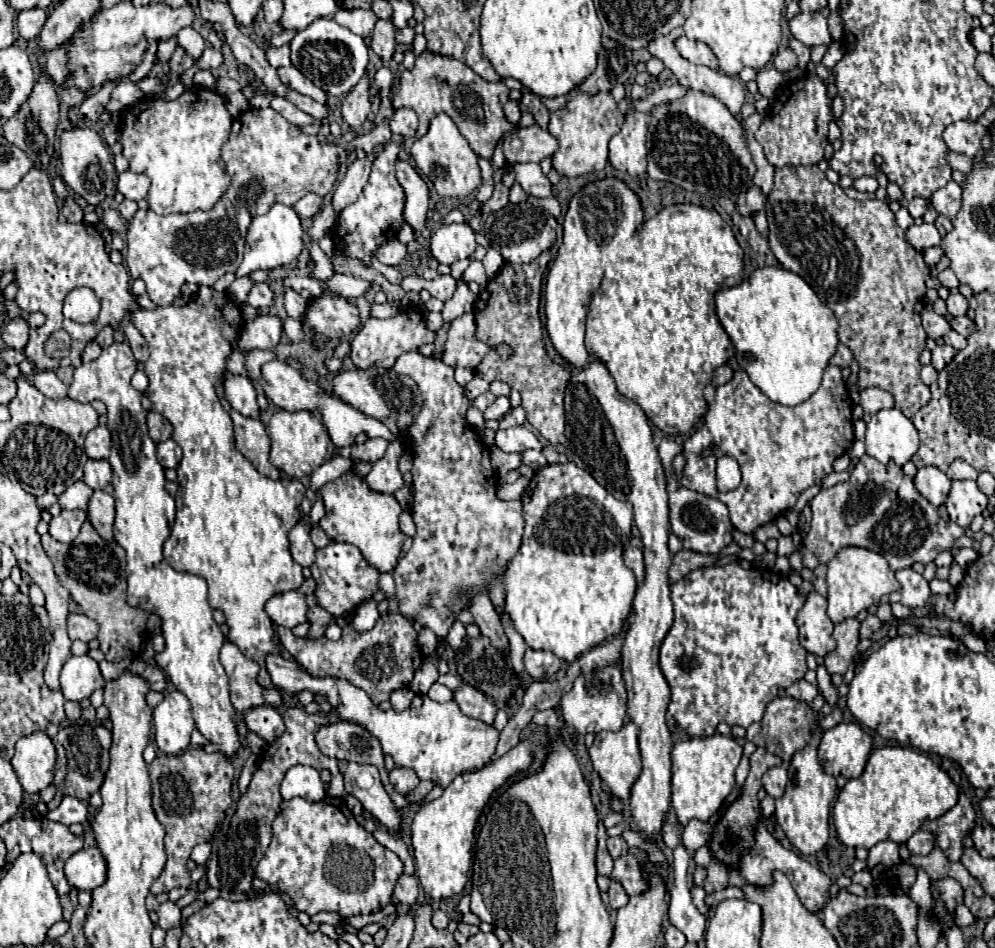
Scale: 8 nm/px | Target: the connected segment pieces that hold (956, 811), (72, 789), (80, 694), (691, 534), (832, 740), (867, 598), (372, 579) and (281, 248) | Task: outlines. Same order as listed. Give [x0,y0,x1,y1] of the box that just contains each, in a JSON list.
[[922,791,974,860],[52,724,112,800],[60,656,106,700],[670,486,732,554],[818,722,872,778],[826,546,900,624],[310,542,380,616],[236,204,304,278]]

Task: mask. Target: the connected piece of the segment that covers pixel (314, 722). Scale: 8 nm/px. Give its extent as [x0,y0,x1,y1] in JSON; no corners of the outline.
[206,706,346,896]

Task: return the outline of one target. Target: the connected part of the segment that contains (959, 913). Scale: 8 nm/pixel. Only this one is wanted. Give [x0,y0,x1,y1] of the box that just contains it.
[954,905,975,928]

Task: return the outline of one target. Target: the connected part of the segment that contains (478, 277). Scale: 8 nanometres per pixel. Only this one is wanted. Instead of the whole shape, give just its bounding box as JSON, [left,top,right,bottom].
[462,260,488,288]

